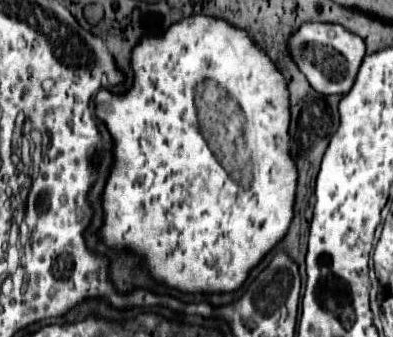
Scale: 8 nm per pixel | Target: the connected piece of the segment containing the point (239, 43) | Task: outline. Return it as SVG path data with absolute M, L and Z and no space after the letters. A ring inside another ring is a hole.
M207 16L191 18L191 22L177 22L163 38L143 38L131 54L131 64L135 70L135 84L127 94L115 96L101 90L95 96L95 114L107 124L115 142L115 164L103 192L105 224L101 228L101 238L111 248L131 248L141 254L149 272L167 286L185 292L237 290L245 282L249 270L285 236L293 218L297 174L289 156L285 78L241 30ZM207 80L221 86L239 104L245 118L243 138L253 158L251 182L247 188L231 180L201 134L195 88Z

